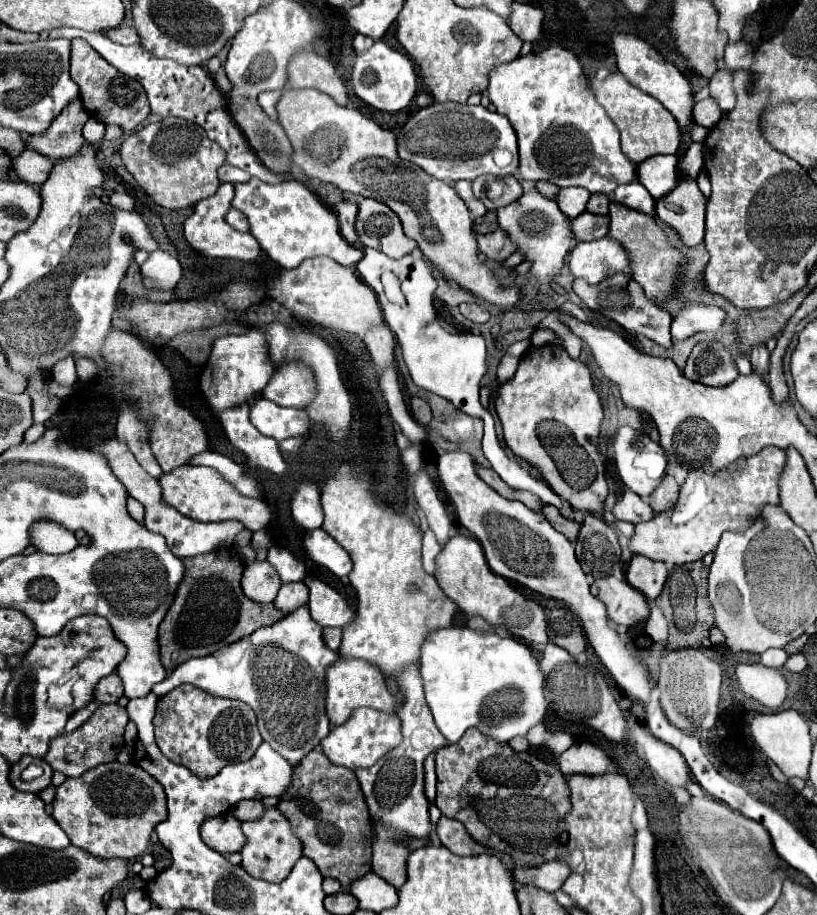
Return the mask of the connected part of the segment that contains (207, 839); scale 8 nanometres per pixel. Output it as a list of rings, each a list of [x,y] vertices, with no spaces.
[[[230,813],[206,819],[200,827],[200,833],[202,833],[202,841],[210,849],[214,849],[222,855],[236,853],[246,845],[246,837],[242,833],[242,823]]]

